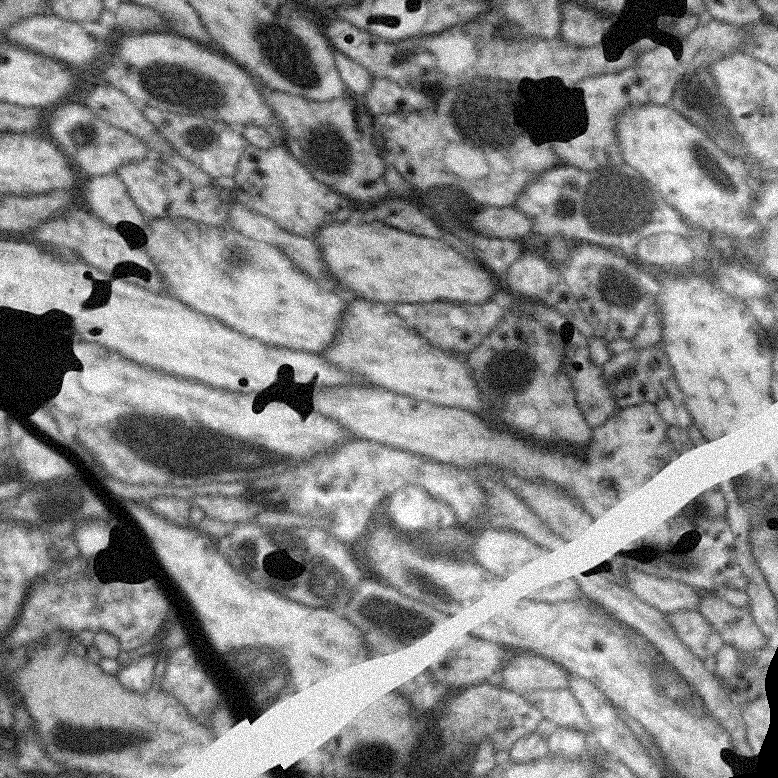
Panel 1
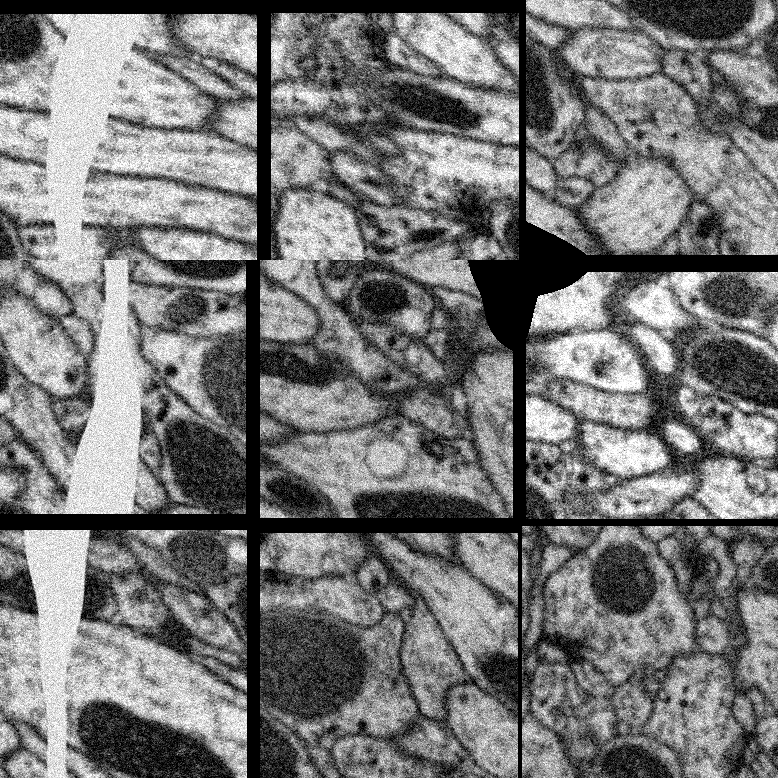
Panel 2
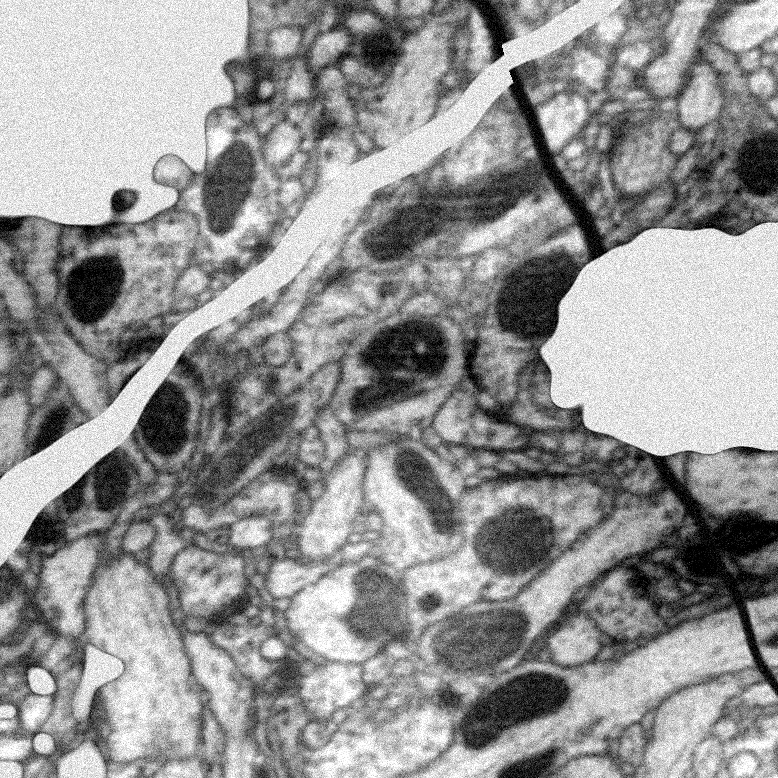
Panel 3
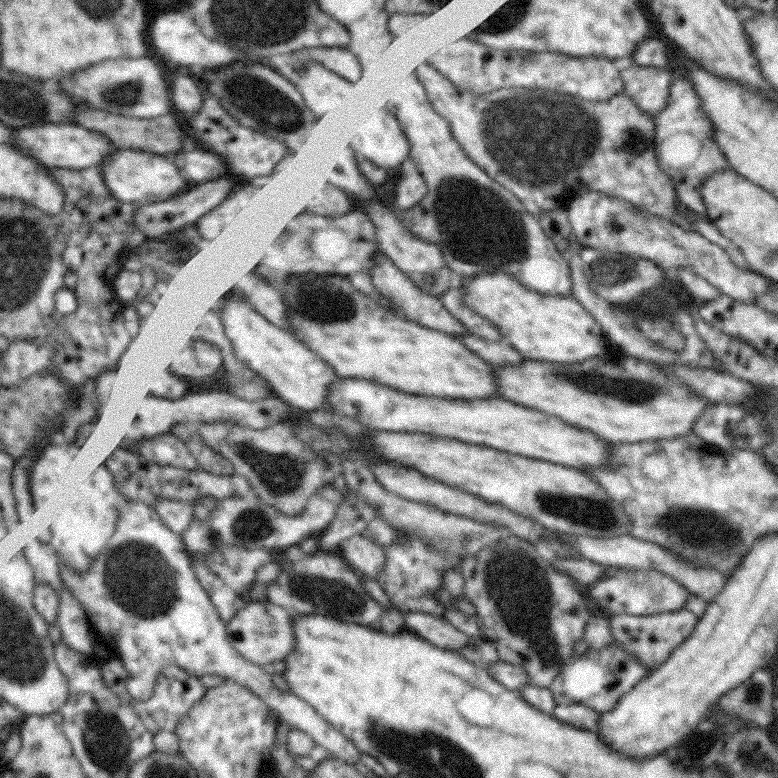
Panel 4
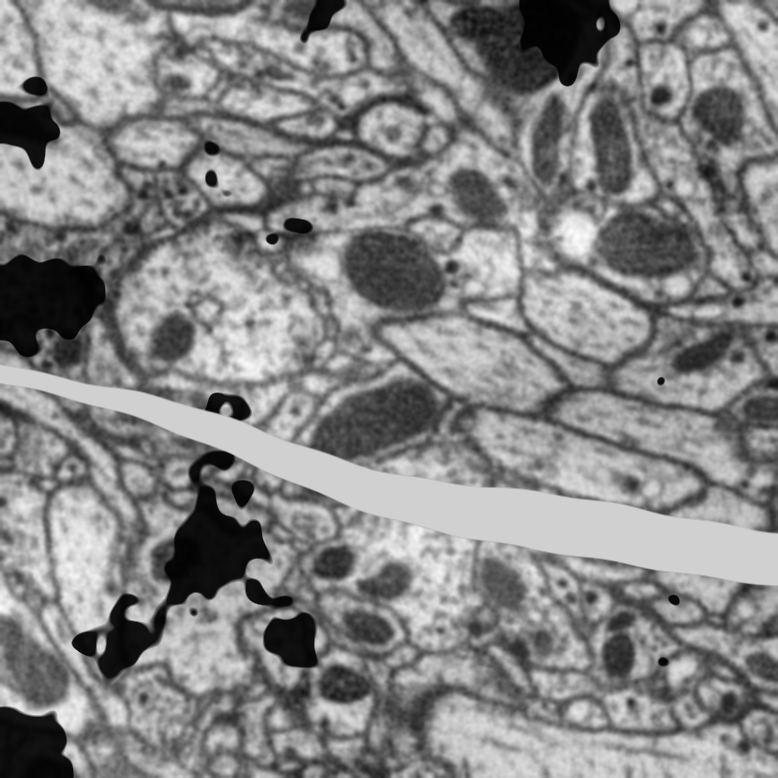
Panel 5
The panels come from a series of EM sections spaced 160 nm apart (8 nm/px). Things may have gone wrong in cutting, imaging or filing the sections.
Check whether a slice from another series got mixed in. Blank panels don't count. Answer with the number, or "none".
3

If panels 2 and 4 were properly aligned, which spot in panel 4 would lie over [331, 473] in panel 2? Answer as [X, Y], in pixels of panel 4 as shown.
[594, 481]

